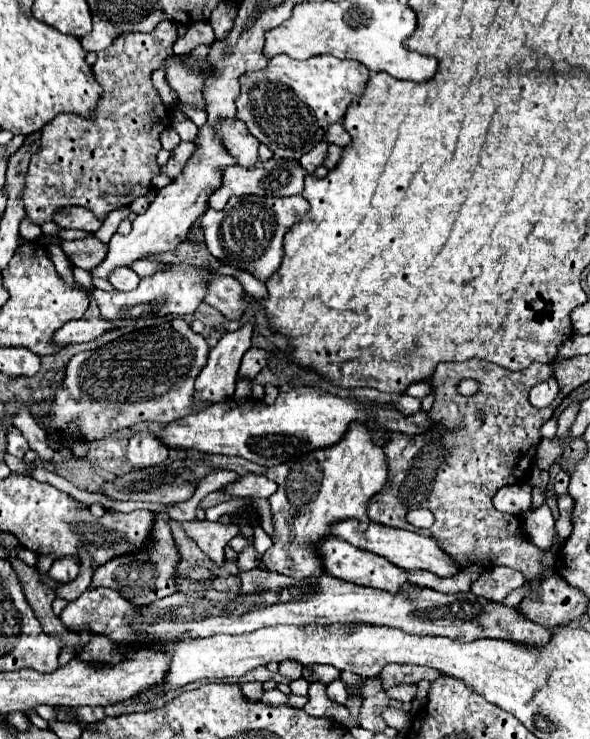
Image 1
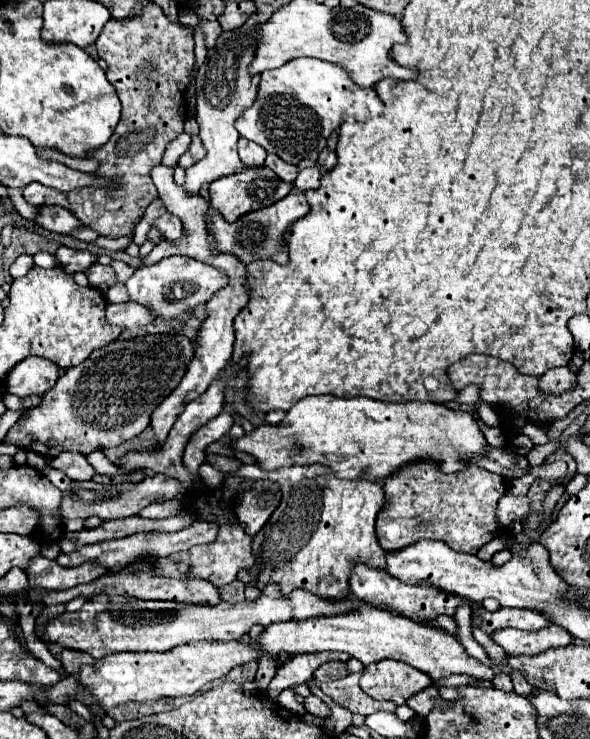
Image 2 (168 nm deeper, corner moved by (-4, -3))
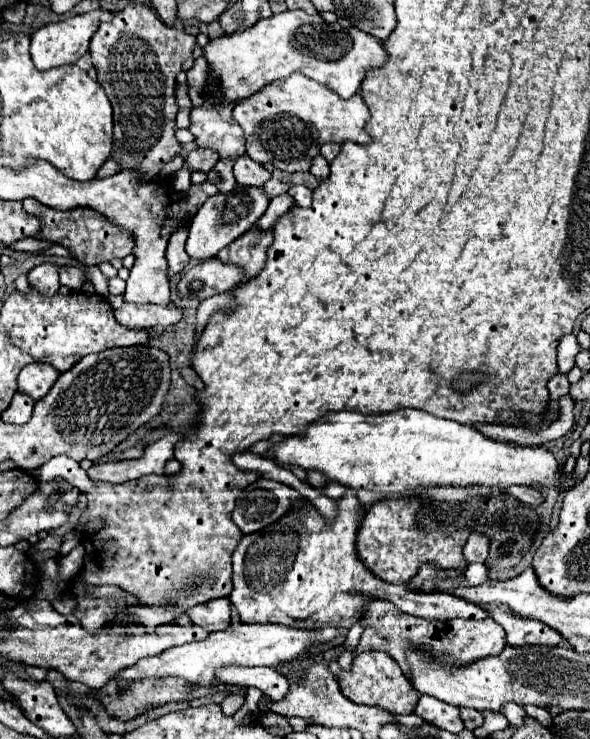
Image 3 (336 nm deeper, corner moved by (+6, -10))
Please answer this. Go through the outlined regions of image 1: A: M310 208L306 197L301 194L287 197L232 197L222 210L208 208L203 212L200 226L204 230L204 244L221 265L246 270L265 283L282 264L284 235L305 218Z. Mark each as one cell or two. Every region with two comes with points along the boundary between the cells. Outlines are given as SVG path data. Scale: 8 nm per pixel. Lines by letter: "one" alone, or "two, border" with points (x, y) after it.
A: one

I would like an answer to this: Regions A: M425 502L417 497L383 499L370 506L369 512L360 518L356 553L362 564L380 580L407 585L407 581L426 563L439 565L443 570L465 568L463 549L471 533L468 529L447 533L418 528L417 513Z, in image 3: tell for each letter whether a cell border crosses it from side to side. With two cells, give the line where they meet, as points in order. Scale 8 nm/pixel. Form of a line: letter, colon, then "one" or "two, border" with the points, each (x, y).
A: one

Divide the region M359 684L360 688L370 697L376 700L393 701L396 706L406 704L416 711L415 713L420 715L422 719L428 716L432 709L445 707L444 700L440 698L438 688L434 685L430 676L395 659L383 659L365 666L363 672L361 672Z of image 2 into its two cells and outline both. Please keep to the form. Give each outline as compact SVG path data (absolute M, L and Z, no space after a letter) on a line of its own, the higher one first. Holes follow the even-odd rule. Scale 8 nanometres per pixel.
M383 659L364 667L359 684L370 697L402 706L408 698L434 682L426 673L411 665L395 659Z
M434 684L412 695L411 698L407 699L405 704L416 711L415 713L420 715L422 719L428 716L432 709L445 707L444 700L440 698L438 688Z

